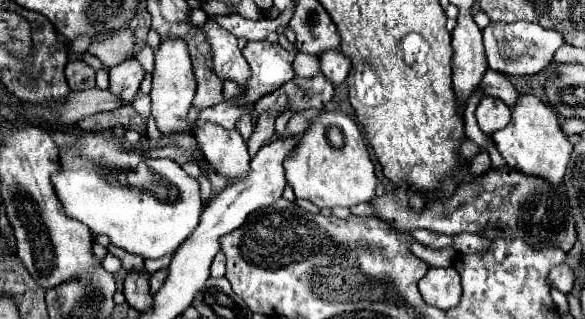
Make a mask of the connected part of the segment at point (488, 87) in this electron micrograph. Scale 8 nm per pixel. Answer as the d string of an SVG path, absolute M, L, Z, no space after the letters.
M487 68L483 80L481 80L481 92L487 94L487 96L493 96L493 98L499 98L503 100L505 104L513 106L519 92L515 90L515 86L501 74L501 72L495 72L491 68Z

